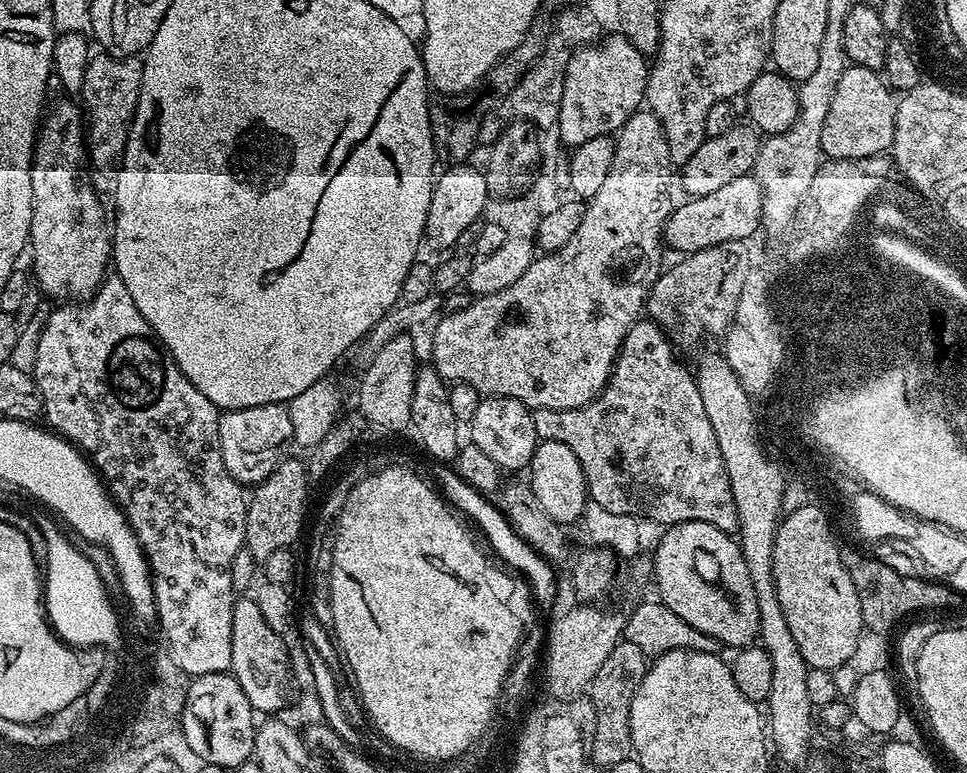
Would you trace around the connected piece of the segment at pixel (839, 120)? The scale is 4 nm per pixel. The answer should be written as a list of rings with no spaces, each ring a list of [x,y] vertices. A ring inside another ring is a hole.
[[[850,66],[838,78],[826,122],[822,122],[821,153],[830,160],[870,158],[887,153],[896,129],[897,97],[887,79],[875,68]]]

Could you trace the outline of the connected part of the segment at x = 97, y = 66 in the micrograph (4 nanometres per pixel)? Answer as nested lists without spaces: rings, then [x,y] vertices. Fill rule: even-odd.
[[[93,55],[88,62],[78,95],[86,117],[86,156],[96,168],[115,169],[123,161],[130,126],[138,106],[144,61],[139,55],[99,55]]]

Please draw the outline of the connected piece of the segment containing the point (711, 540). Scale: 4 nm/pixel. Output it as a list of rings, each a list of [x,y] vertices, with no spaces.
[[[682,522],[681,524],[673,524],[665,527],[664,532],[660,536],[660,541],[656,544],[656,556],[651,557],[652,570],[654,573],[654,581],[656,580],[656,588],[660,591],[658,600],[674,611],[678,618],[682,618],[683,622],[694,626],[695,630],[700,630],[706,635],[710,635],[716,639],[720,646],[729,644],[732,650],[747,648],[757,643],[760,635],[760,619],[758,618],[758,598],[754,595],[754,585],[750,583],[750,570],[746,570],[746,562],[740,553],[740,545],[729,533],[718,530],[718,526],[710,526],[710,522]]]

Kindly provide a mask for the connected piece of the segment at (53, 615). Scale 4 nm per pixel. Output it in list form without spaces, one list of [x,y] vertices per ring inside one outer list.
[[[43,515],[35,517],[38,530],[42,530],[46,537],[46,570],[42,574],[42,600],[55,635],[72,646],[107,648],[106,646],[118,643],[120,624],[116,621],[116,612],[112,609],[111,602],[108,601],[109,589],[104,587],[98,570],[94,570],[94,562],[90,562],[87,551],[80,549],[79,552],[68,541],[69,533],[51,515]]]

